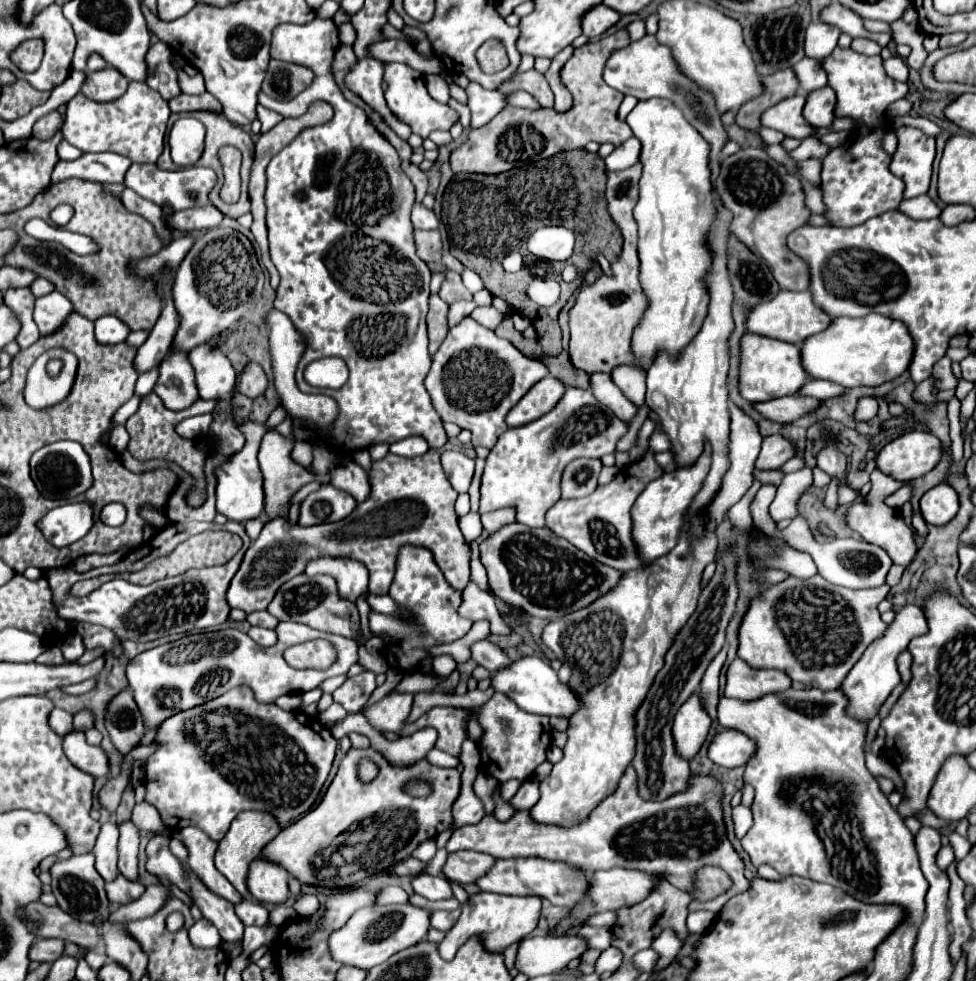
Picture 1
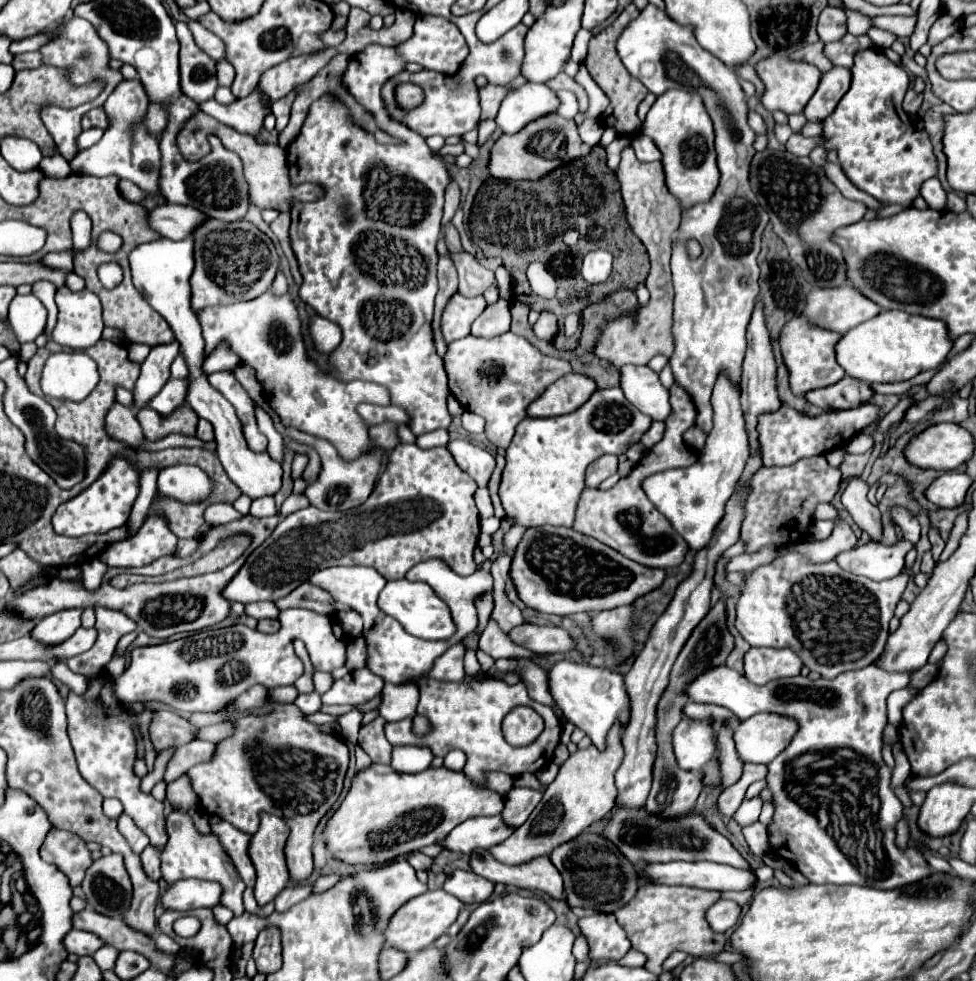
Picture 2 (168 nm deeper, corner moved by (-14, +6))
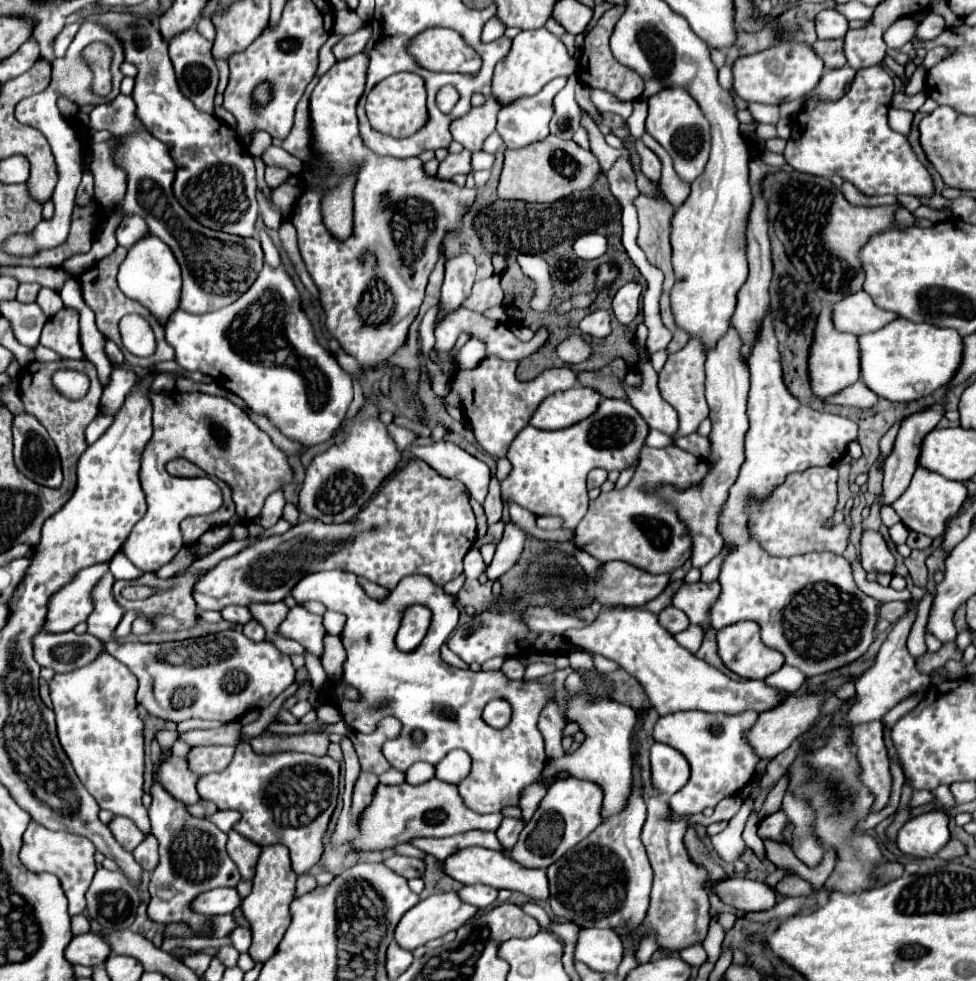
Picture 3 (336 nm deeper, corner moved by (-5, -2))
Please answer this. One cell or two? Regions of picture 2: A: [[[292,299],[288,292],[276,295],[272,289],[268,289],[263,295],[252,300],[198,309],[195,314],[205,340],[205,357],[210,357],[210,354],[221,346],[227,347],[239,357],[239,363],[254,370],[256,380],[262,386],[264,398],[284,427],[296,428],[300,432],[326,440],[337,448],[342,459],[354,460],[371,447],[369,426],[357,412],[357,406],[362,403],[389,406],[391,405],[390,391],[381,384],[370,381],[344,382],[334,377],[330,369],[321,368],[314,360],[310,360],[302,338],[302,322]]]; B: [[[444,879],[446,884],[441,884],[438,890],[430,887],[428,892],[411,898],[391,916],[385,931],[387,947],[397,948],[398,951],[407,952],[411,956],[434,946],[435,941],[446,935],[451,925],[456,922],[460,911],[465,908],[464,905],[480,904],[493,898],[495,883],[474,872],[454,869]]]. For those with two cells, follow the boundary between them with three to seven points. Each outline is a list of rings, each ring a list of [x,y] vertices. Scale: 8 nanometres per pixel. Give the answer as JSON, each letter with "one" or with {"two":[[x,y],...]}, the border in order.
{"A":"one","B":{"two":[[441,887],[453,894],[463,905]]}}

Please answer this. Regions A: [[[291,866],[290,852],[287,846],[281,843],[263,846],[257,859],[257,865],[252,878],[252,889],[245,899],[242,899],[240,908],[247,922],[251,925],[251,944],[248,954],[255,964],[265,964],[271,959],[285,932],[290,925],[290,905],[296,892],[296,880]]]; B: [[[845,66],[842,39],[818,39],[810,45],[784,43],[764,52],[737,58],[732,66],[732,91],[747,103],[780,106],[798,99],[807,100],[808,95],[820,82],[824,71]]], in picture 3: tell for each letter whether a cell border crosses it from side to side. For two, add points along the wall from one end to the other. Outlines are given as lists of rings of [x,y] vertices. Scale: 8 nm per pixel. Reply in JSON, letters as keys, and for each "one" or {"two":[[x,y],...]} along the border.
{"A":"one","B":{"two":[[810,44],[811,50],[820,58],[821,63],[826,69]]}}

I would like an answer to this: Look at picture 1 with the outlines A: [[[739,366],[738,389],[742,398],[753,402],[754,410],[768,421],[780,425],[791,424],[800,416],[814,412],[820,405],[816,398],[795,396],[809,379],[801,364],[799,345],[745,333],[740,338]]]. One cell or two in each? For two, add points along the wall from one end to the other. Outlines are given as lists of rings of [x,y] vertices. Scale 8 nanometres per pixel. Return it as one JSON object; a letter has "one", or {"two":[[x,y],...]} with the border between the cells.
{"A":{"two":[[794,395],[783,395],[754,403]]}}

